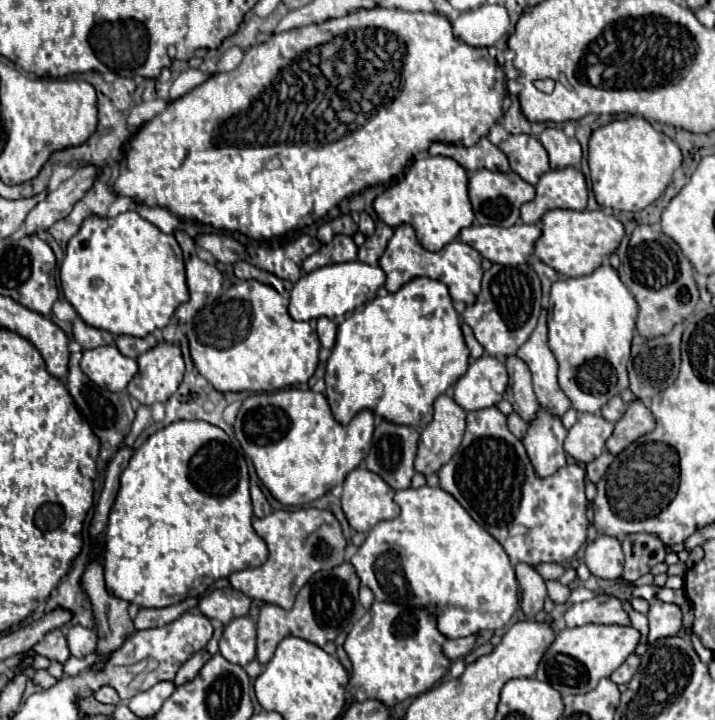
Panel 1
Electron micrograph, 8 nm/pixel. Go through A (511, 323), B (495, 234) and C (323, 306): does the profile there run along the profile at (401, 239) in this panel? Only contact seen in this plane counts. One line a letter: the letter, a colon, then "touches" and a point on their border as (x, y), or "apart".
A: touches (478, 294)
B: touches (471, 246)
C: touches (384, 273)

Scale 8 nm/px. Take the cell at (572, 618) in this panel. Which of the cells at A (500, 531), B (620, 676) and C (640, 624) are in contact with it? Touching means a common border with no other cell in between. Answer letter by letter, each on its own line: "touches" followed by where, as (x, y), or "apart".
A: apart
B: apart
C: touches (627, 612)

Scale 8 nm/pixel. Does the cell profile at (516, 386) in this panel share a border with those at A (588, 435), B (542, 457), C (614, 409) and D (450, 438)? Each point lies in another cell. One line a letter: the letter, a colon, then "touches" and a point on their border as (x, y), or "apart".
A: apart
B: touches (535, 417)
C: apart
D: apart

